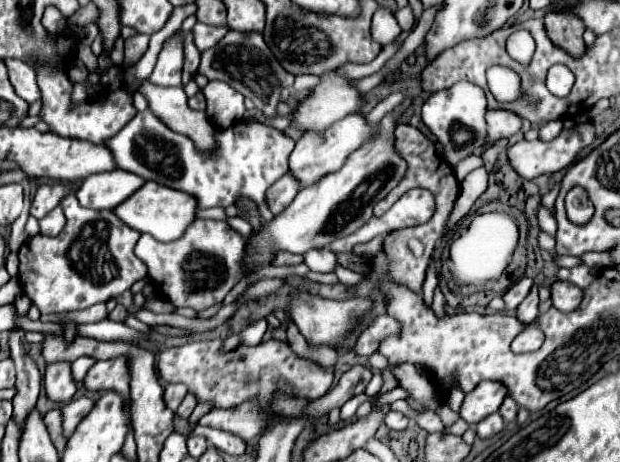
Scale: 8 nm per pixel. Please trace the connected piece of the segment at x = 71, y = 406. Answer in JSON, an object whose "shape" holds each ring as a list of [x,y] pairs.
{"shape":[[[82,396],[78,400],[70,400],[68,404],[60,406],[64,438],[70,438],[70,434],[74,432],[74,426],[78,426],[80,418],[84,418],[92,410],[92,406],[94,406],[94,400],[88,396]]]}

